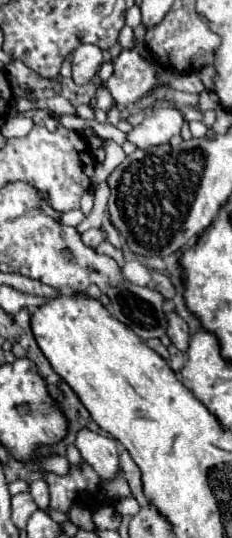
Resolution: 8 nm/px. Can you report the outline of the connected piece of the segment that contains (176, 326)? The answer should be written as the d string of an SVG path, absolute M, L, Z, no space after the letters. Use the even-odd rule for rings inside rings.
M175 311L167 313L167 335L179 351L187 351L189 329L187 329L187 323Z

